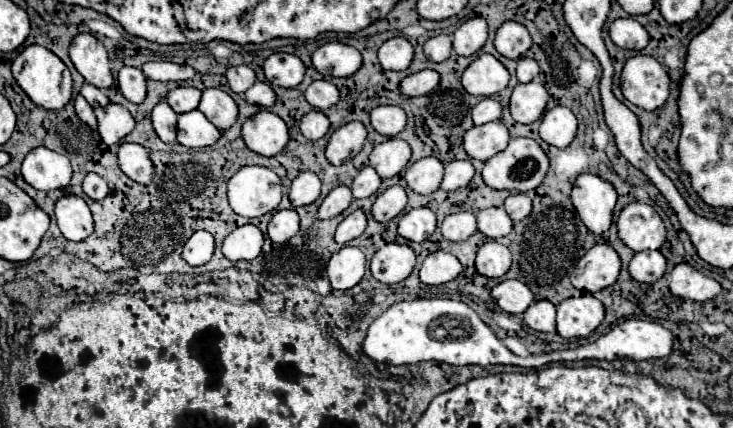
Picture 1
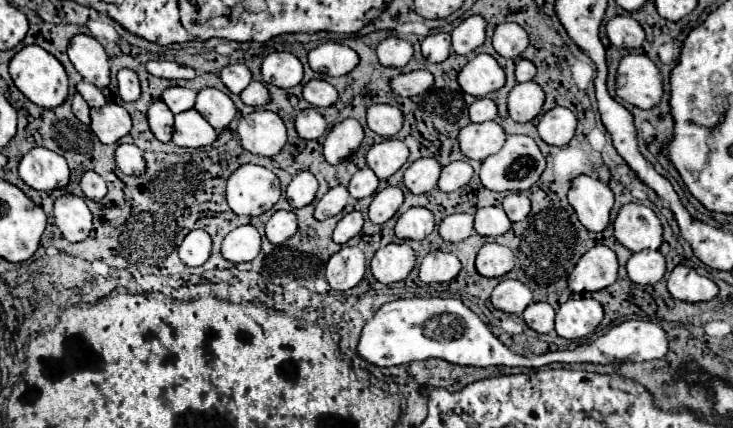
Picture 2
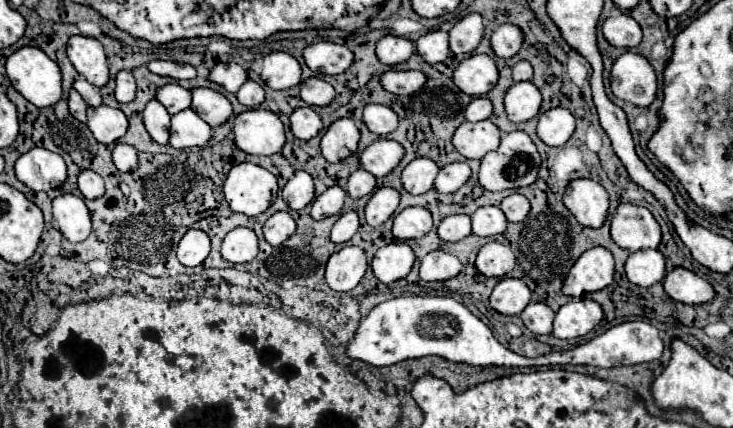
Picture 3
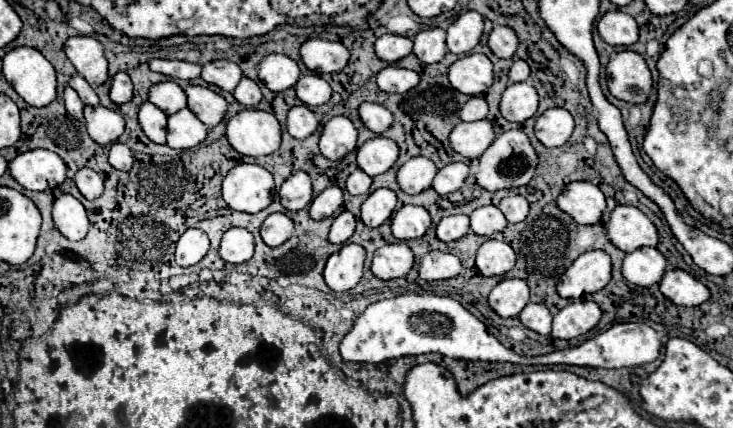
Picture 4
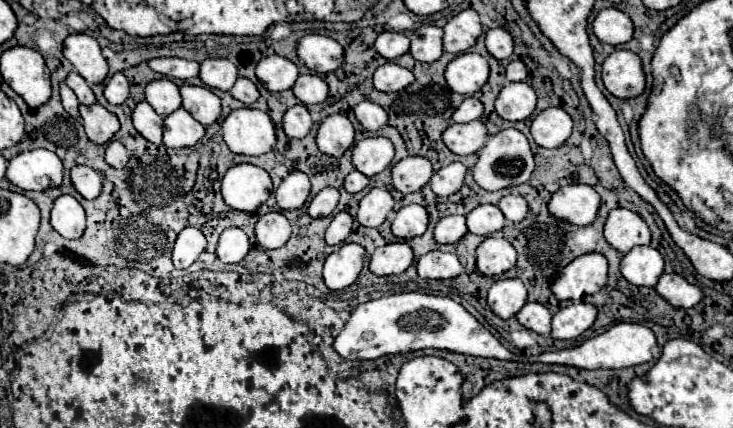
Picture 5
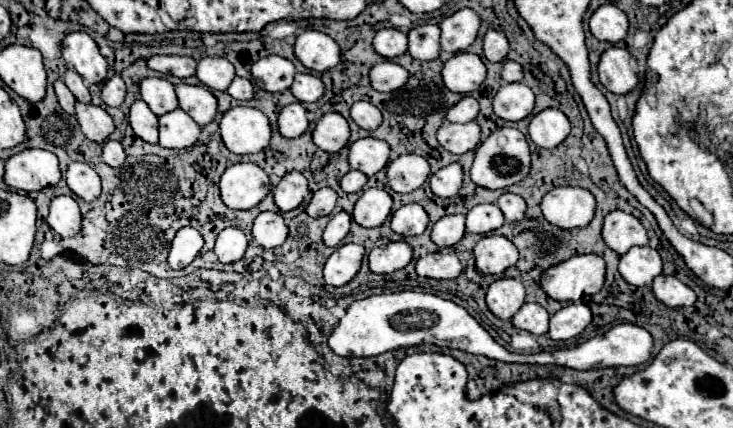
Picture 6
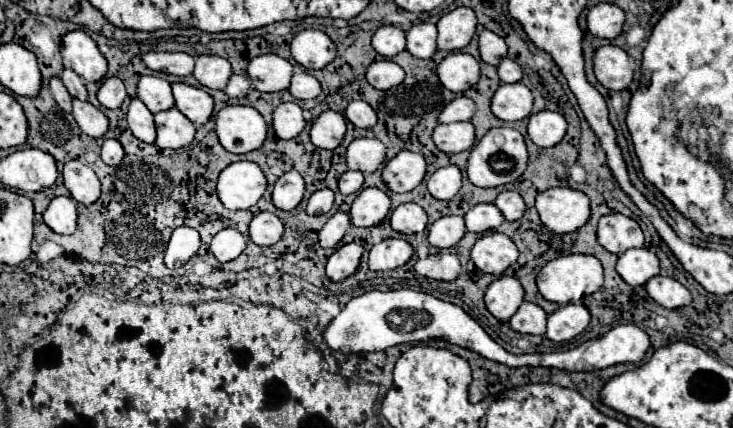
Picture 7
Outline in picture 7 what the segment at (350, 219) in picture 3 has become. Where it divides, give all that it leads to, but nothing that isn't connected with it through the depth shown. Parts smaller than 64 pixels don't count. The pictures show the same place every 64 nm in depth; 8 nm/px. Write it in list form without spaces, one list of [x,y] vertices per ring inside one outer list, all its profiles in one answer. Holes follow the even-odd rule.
[[[336,212],[320,230],[320,246],[322,248],[334,248],[344,238],[346,230],[350,226],[350,216],[346,212]]]

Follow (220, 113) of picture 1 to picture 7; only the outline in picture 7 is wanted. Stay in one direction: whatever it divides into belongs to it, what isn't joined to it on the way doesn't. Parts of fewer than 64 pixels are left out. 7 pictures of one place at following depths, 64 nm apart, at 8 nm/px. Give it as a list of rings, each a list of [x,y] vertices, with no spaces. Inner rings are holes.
[[[172,84],[172,92],[176,98],[176,108],[196,126],[202,126],[210,120],[214,112],[214,100],[204,88],[188,86],[188,84]]]

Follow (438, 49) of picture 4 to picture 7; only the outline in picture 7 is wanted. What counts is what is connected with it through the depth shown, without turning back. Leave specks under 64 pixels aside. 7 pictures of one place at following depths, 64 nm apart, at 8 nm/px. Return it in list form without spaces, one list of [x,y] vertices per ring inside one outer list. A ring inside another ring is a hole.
[[[426,22],[416,24],[406,32],[408,40],[406,50],[420,60],[430,60],[436,52],[436,36],[438,36],[436,24],[426,24]]]

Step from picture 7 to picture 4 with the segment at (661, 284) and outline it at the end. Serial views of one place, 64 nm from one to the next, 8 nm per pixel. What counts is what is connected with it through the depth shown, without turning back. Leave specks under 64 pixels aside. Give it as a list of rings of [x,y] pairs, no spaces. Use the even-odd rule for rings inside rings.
[[[670,270],[660,282],[660,292],[676,306],[700,306],[710,298],[710,290],[686,270]]]

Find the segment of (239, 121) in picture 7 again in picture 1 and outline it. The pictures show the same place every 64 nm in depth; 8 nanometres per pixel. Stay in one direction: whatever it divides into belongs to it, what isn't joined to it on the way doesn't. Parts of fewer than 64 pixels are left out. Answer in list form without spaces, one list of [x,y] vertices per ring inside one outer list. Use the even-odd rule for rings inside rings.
[[[262,110],[244,122],[242,138],[250,150],[262,156],[280,154],[290,140],[284,120],[268,110]]]

